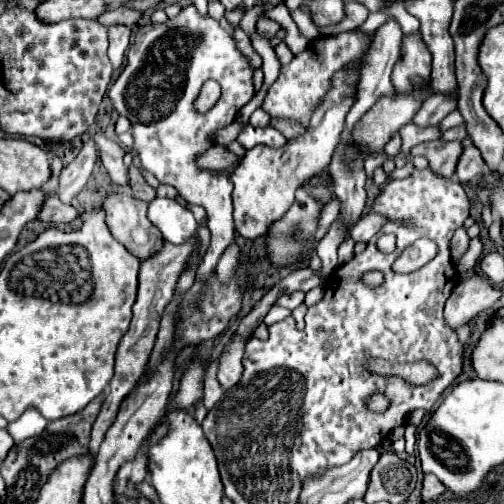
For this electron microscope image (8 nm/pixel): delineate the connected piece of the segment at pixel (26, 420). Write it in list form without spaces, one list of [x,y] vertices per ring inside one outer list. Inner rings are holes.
[[[26,409],[22,413],[22,417],[18,417],[16,421],[8,423],[8,433],[12,435],[12,439],[16,443],[28,439],[28,437],[34,437],[34,435],[40,435],[46,427],[46,419],[38,413],[38,409]]]

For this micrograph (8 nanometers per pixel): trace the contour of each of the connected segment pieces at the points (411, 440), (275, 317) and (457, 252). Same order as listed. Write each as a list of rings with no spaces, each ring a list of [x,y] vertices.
[[[406,425],[405,429],[405,451],[410,456],[415,456],[415,446],[416,446],[416,431],[417,428],[413,425]]]
[[[274,305],[274,307],[272,307],[264,317],[263,322],[269,327],[272,323],[276,323],[276,321],[286,319],[288,315],[290,315],[290,311],[288,311],[288,309]]]
[[[461,226],[453,234],[451,239],[451,257],[453,261],[460,259],[460,257],[466,252],[470,243],[470,238],[466,229]]]

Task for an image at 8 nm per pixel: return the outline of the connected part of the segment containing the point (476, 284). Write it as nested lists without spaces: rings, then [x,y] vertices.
[[[474,273],[468,279],[460,279],[446,301],[444,319],[452,329],[458,329],[460,325],[468,323],[476,313],[488,309],[498,301],[500,293],[488,283],[486,277],[480,273]]]

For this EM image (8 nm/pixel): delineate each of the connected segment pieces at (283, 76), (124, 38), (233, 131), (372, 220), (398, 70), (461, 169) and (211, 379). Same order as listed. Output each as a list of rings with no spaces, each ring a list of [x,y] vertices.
[[[356,31],[338,33],[330,37],[318,37],[316,41],[310,41],[306,51],[298,53],[288,65],[280,69],[278,79],[272,83],[272,87],[266,93],[262,109],[270,117],[288,117],[288,119],[300,121],[302,125],[308,125],[312,109],[330,89],[330,77],[336,71],[344,69],[350,61],[360,57],[364,49],[368,47],[368,41],[370,41],[370,35],[356,33]]]
[[[126,25],[108,27],[108,41],[110,41],[108,57],[114,65],[114,69],[120,69],[124,63],[124,53],[130,45],[130,27],[126,27]]]
[[[234,122],[228,127],[221,129],[214,137],[214,145],[222,145],[227,147],[231,142],[235,141],[241,132],[241,130],[247,125],[248,123],[239,123]]]
[[[368,213],[366,217],[360,217],[360,221],[352,227],[350,231],[350,237],[354,241],[362,241],[362,243],[368,243],[370,237],[374,237],[378,233],[378,229],[384,225],[384,217],[382,215],[376,215],[376,213]]]
[[[420,33],[404,35],[400,51],[402,51],[400,61],[396,61],[394,71],[392,71],[392,85],[396,87],[398,93],[406,93],[410,89],[412,77],[422,77],[422,79],[430,77],[432,73],[430,53]]]
[[[466,137],[462,143],[464,143],[464,153],[462,153],[460,161],[458,161],[456,177],[458,177],[458,181],[460,181],[462,185],[472,183],[472,181],[480,183],[482,177],[484,177],[484,167],[486,167],[486,163],[484,163],[484,159],[480,157],[480,151],[472,145],[472,141],[470,141],[468,137]]]
[[[219,358],[212,360],[208,365],[206,377],[204,379],[204,405],[210,411],[214,405],[221,399],[224,391],[220,387],[217,378]]]

